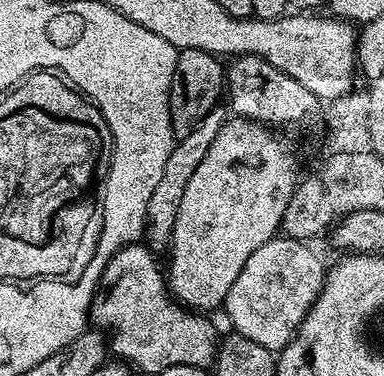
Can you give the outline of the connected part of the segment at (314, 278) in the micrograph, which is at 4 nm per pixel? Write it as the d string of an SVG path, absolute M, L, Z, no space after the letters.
M278 236L251 252L223 303L236 333L274 352L281 351L297 335L305 314L321 294L327 273L326 263L321 263L320 256L309 246L299 238Z

